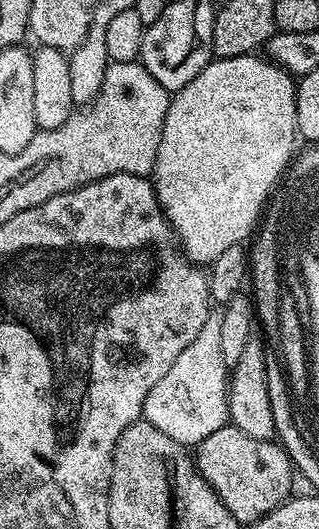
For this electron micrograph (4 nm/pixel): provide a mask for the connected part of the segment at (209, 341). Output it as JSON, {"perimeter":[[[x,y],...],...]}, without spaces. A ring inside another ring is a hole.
{"perimeter":[[[210,313],[199,336],[195,336],[195,340],[191,340],[191,344],[187,344],[187,348],[179,352],[179,357],[175,359],[175,364],[171,364],[167,376],[163,376],[163,380],[159,380],[159,384],[155,384],[151,392],[147,392],[143,418],[155,428],[159,428],[159,432],[163,432],[163,436],[167,436],[178,447],[189,446],[189,448],[196,448],[200,442],[207,440],[207,436],[211,436],[211,432],[219,432],[219,428],[227,425],[229,378],[223,356],[220,313]]]}

